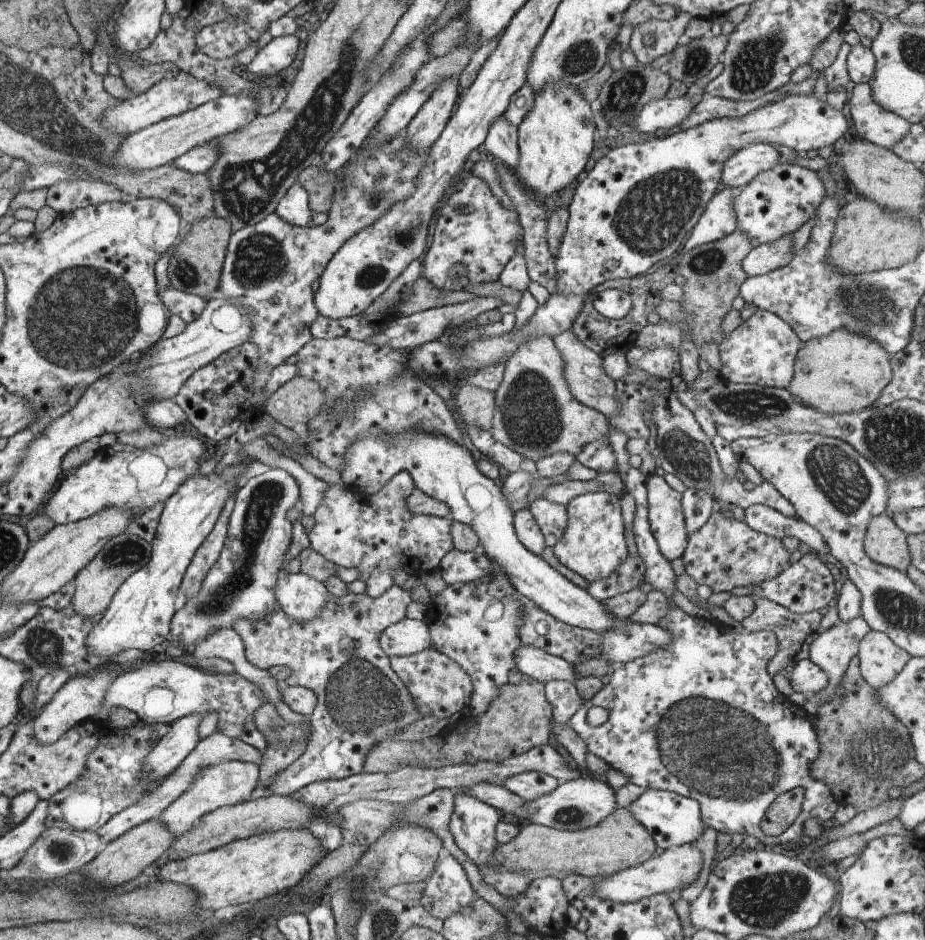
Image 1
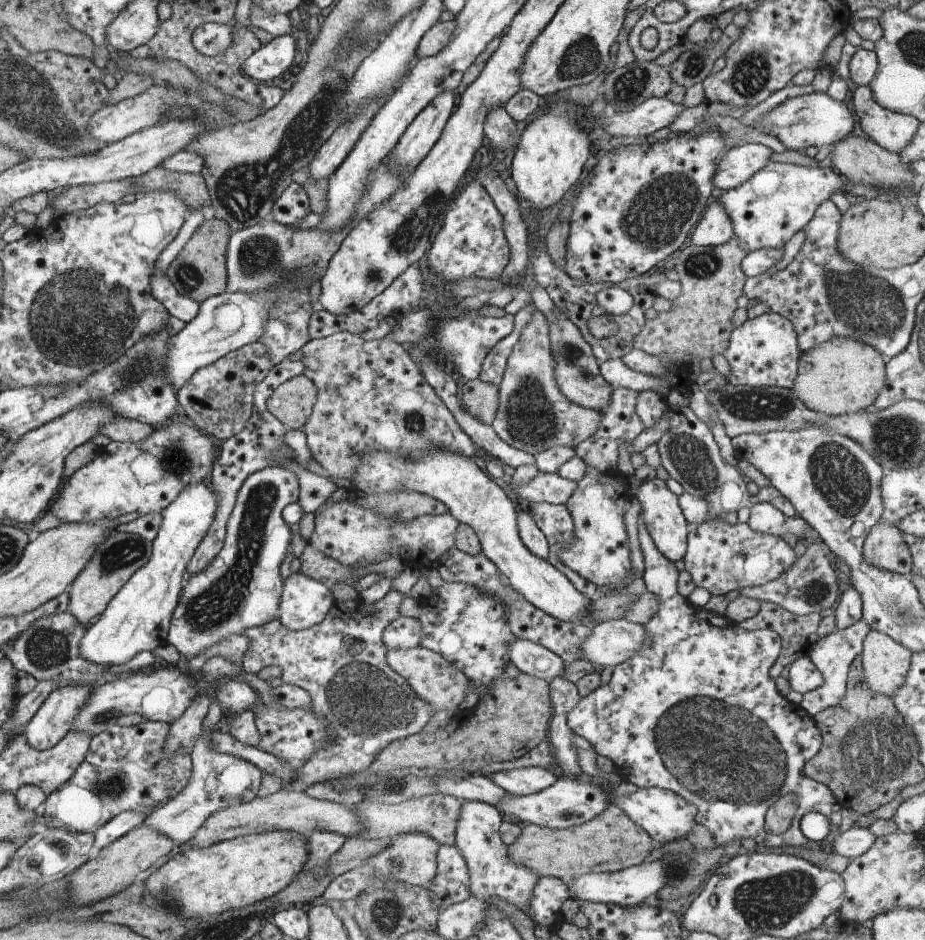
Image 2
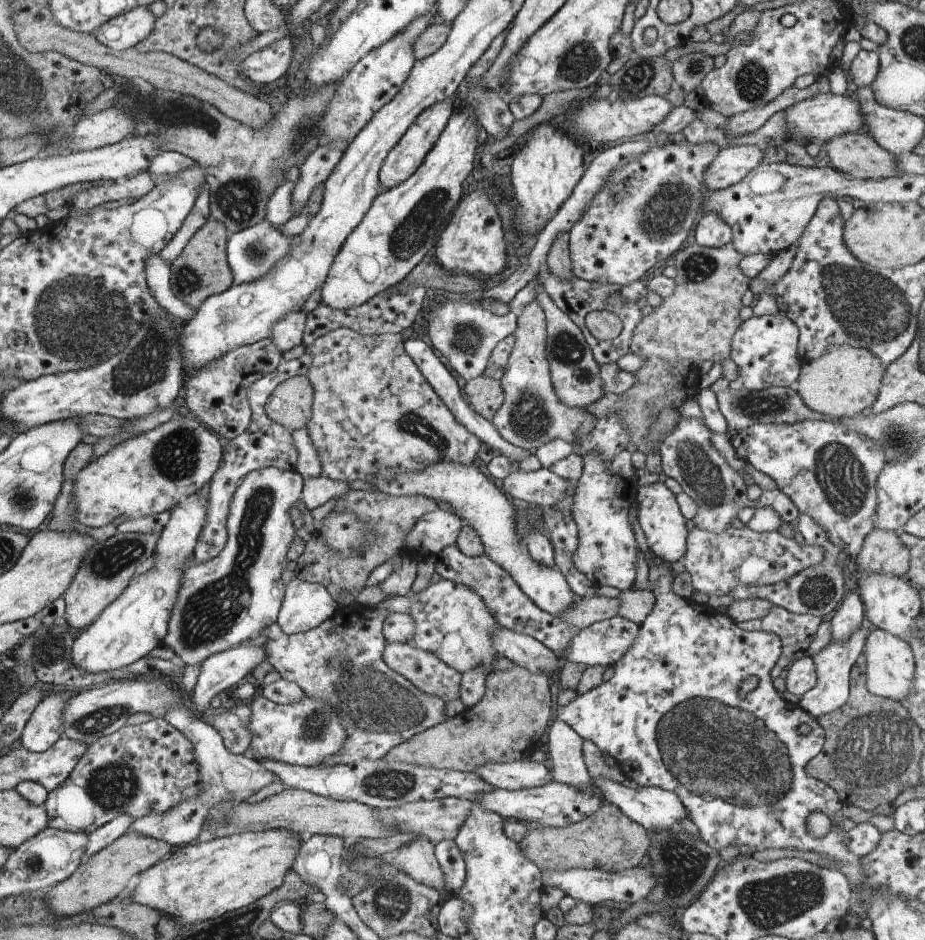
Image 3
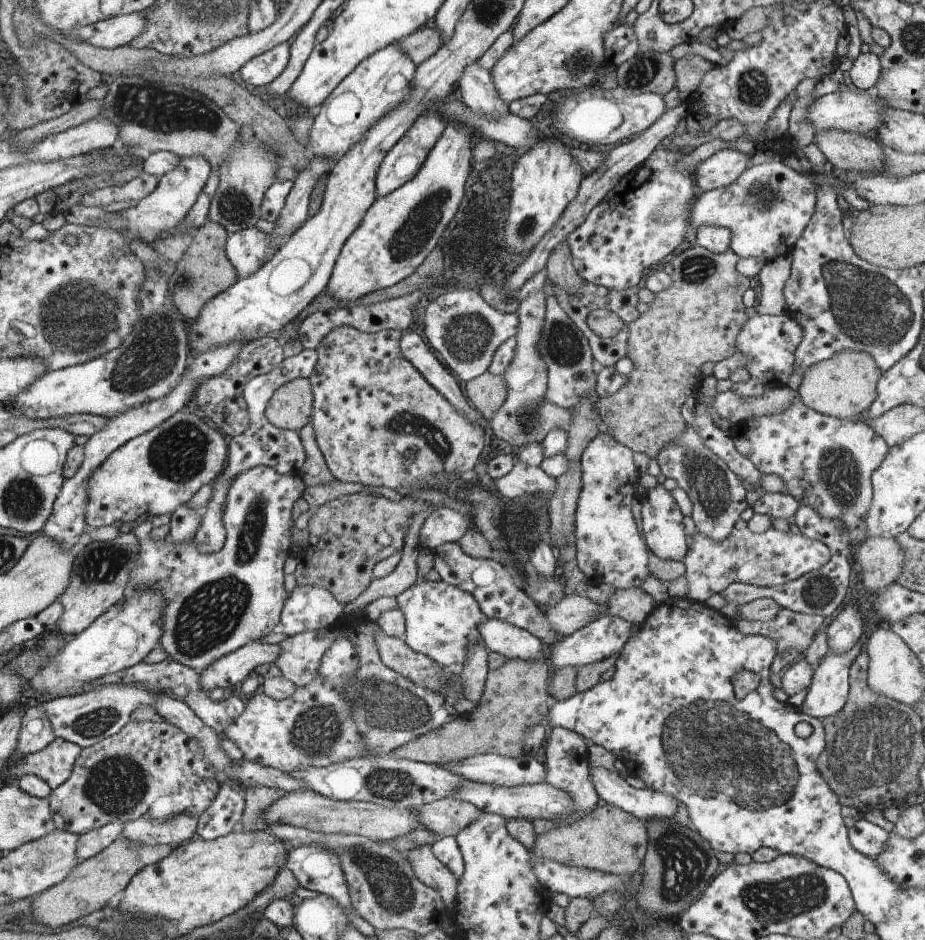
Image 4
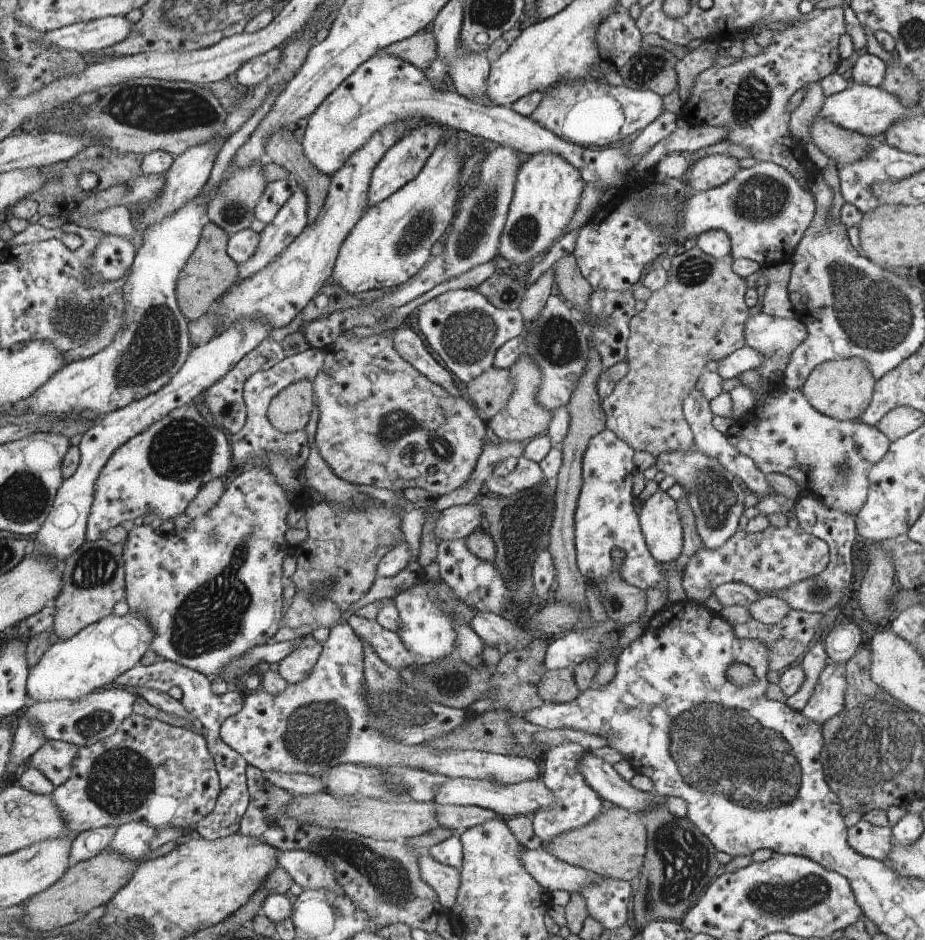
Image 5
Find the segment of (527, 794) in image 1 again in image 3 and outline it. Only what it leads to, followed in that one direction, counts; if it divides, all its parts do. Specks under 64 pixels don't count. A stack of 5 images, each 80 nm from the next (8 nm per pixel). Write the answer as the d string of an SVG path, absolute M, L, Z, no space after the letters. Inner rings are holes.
M530 760L478 765L473 772L493 787L509 791L538 788L553 780L548 764Z

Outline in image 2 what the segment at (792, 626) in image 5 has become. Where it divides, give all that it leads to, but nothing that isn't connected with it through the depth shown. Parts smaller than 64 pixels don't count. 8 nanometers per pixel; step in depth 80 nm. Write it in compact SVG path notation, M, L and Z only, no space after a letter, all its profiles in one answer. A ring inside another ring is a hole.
M761 601L758 612L752 618L743 620L739 626L749 631L770 629L778 633L778 636L781 638L781 651L769 672L770 676L775 679L782 674L782 670L786 666L790 666L790 664L796 662L804 654L808 654L813 640L817 638L817 628L821 619L820 613L795 615L773 602Z

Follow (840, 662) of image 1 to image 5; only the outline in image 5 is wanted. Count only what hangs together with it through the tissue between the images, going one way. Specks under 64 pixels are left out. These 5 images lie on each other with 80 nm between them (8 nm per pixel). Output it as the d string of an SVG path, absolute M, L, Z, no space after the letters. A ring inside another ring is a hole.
M828 659L828 663L819 674L813 693L801 710L809 721L823 726L827 720L843 709L847 689L845 666L844 663Z

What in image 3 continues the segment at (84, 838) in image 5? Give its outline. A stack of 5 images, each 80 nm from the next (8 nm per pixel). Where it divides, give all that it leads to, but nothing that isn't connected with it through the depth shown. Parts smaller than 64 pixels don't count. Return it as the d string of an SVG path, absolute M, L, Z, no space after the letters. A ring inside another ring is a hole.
M119 814L113 821L103 824L100 829L94 830L88 835L88 844L85 850L85 858L93 857L97 852L112 844L117 838L126 834L136 819L129 814Z

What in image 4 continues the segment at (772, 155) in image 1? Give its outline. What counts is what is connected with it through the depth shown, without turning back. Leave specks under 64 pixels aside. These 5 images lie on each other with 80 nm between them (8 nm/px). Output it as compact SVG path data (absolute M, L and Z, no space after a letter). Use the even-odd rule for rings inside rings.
M724 149L714 153L696 168L695 183L698 188L711 191L733 183L740 173L743 173L751 164L749 154L736 149Z

